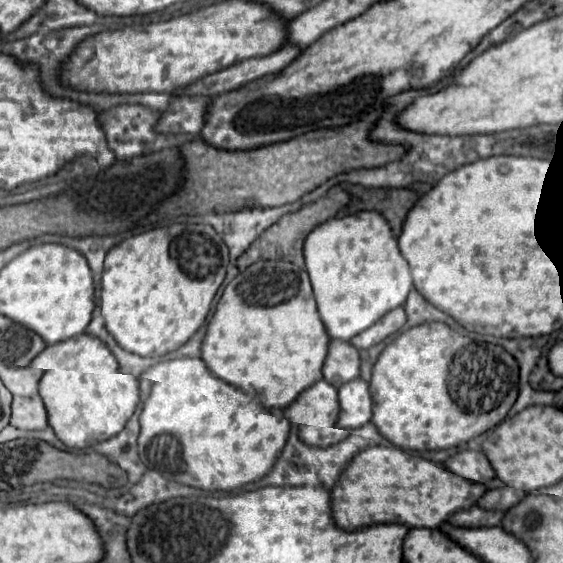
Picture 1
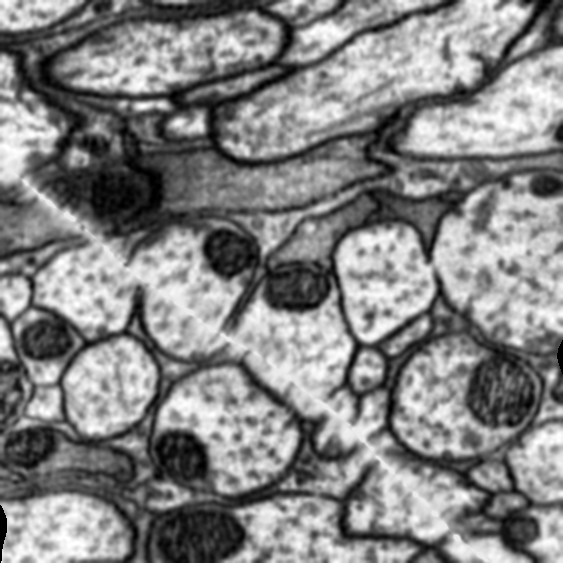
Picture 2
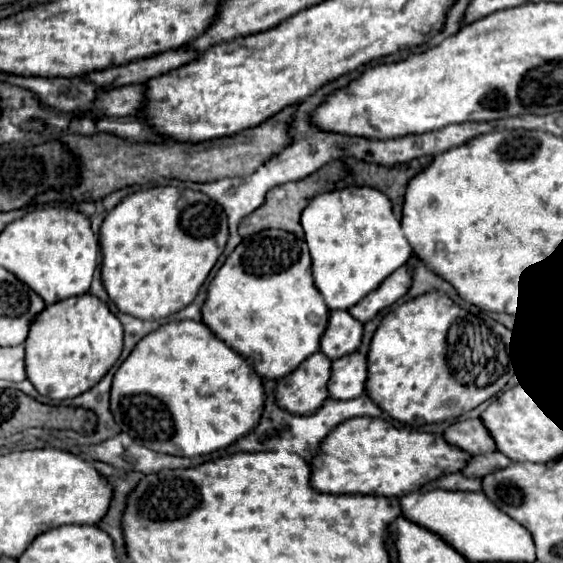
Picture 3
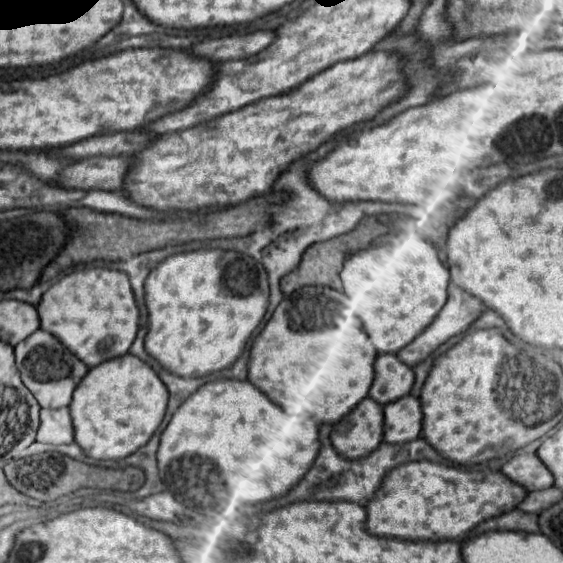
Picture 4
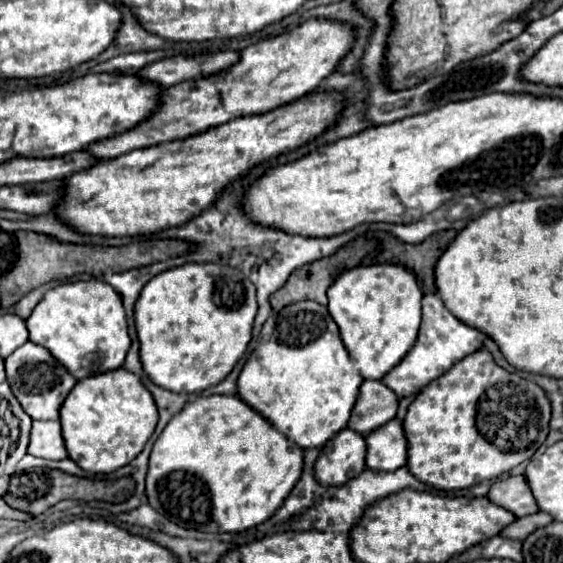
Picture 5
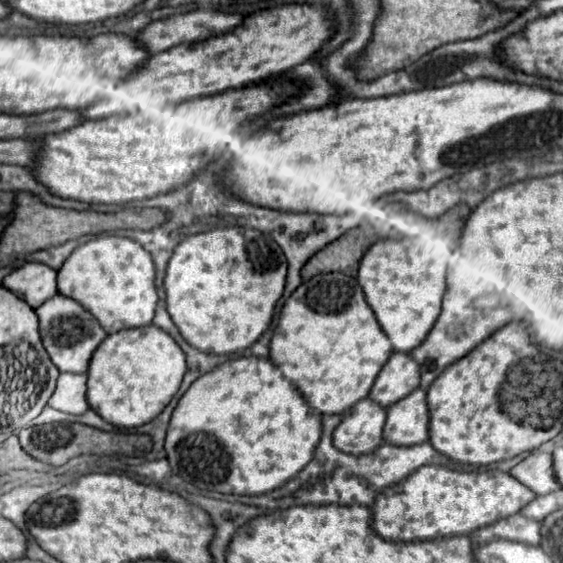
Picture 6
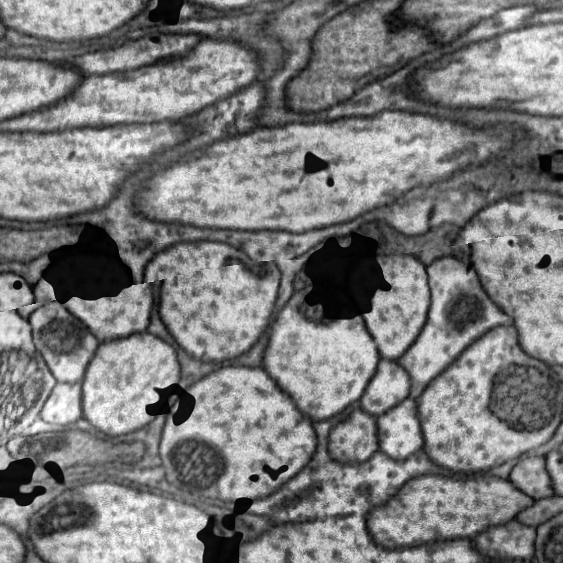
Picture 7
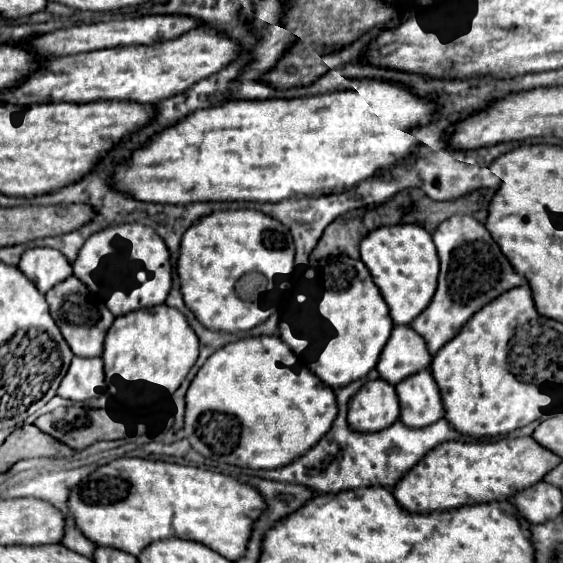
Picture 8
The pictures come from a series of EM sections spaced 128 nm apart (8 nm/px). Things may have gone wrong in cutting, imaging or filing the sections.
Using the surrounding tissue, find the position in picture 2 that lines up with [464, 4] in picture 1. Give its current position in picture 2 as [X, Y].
[504, 18]

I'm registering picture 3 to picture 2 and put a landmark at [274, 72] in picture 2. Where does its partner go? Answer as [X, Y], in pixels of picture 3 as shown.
[237, 40]

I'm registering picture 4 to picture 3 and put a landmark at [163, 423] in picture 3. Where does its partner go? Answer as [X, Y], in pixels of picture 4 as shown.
[207, 484]

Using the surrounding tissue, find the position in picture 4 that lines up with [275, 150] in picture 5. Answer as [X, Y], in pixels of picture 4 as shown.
[291, 134]

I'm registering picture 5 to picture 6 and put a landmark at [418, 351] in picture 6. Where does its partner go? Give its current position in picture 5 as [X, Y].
[398, 378]

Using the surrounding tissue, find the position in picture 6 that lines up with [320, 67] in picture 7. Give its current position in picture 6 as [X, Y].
[342, 49]

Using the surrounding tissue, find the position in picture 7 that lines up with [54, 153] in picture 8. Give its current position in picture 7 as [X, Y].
[27, 179]

